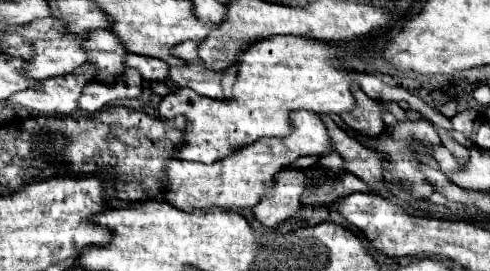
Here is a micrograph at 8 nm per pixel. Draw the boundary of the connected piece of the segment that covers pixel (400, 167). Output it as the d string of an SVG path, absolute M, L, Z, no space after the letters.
M399 121L399 123L391 125L391 127L387 127L387 129L385 129L381 135L377 135L377 137L359 133L359 131L355 131L355 129L349 129L349 125L345 125L345 127L347 127L347 131L353 133L361 143L369 147L375 147L375 149L381 151L385 157L389 157L387 163L389 163L391 173L393 173L395 177L399 177L399 179L403 179L403 181L407 181L407 183L411 183L409 191L411 191L413 197L417 197L417 199L429 199L429 197L435 193L435 187L433 187L431 183L427 183L427 179L423 177L421 161L417 159L417 155L427 155L427 157L431 157L429 149L441 145L439 135L431 129L431 123L429 123L429 121Z

